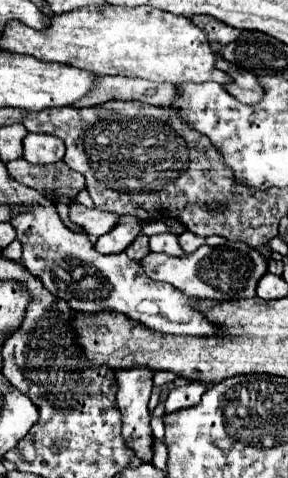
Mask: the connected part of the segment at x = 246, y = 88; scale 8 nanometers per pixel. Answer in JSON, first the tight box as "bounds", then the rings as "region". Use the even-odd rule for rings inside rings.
{"bounds":[214,58,264,104],"region":[[[218,58],[214,66],[216,66],[218,70],[222,70],[222,72],[226,72],[226,74],[234,80],[234,82],[224,84],[224,90],[226,90],[228,94],[232,94],[236,100],[240,100],[242,104],[256,104],[256,102],[262,100],[264,90],[262,90],[262,86],[258,84],[258,80],[256,80],[254,74],[250,74],[250,72],[246,72],[246,70],[242,70],[242,68],[236,68],[234,64],[226,62],[224,58]]]}

